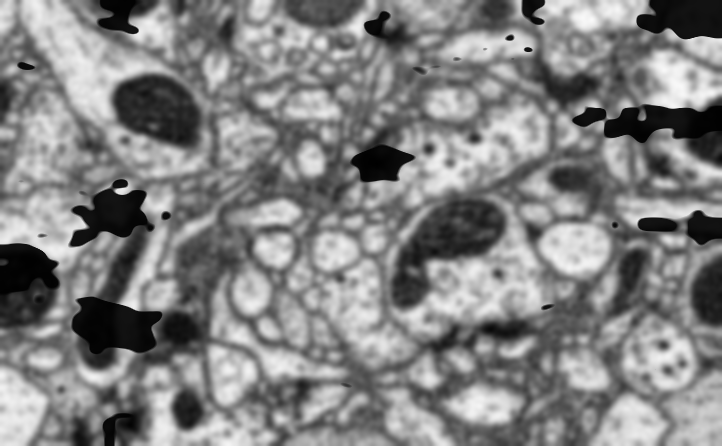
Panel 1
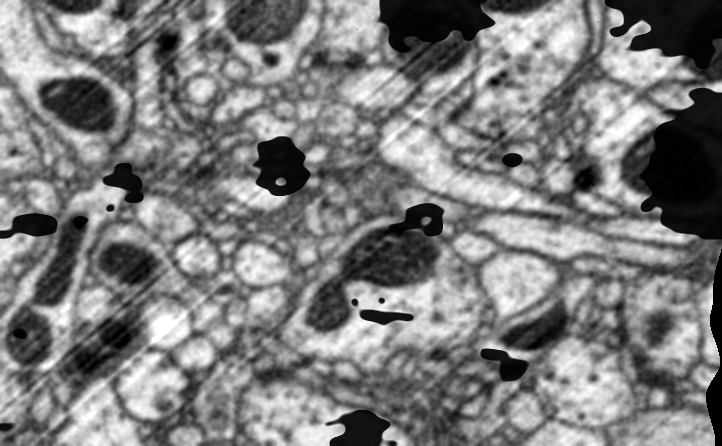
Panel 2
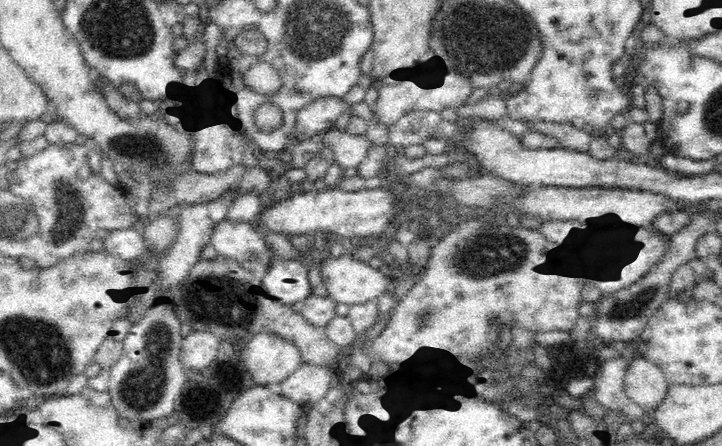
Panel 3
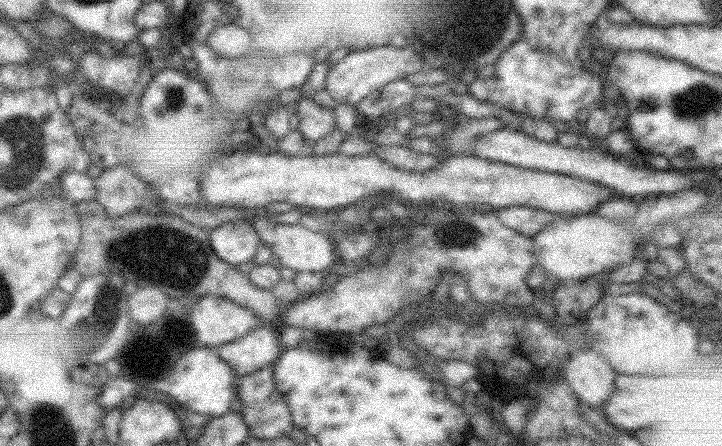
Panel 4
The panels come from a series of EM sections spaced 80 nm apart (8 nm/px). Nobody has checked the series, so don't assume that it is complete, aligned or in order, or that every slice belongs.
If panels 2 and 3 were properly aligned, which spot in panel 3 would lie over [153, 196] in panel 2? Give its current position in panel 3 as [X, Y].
[239, 230]

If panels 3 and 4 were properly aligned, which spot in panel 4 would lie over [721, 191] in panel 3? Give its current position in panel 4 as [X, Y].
[679, 186]

